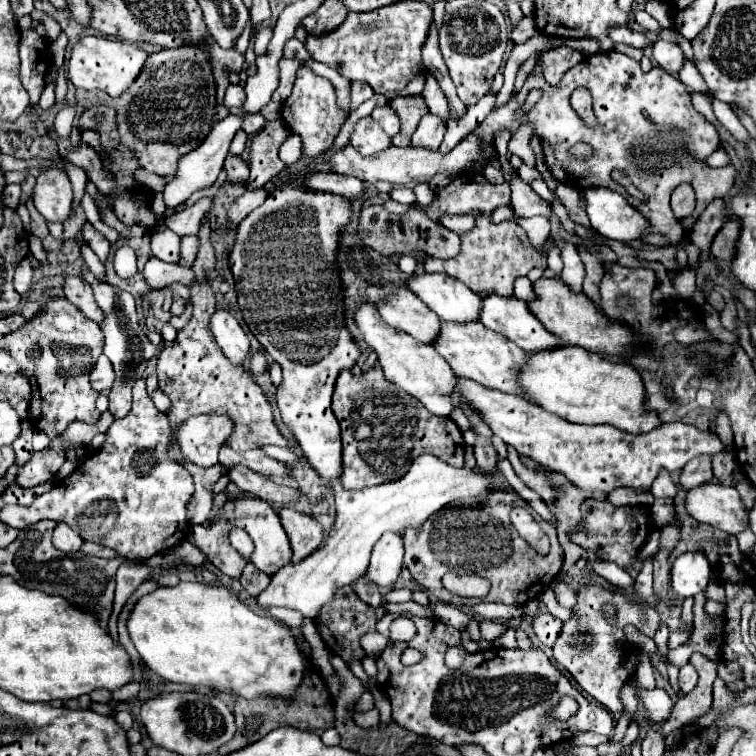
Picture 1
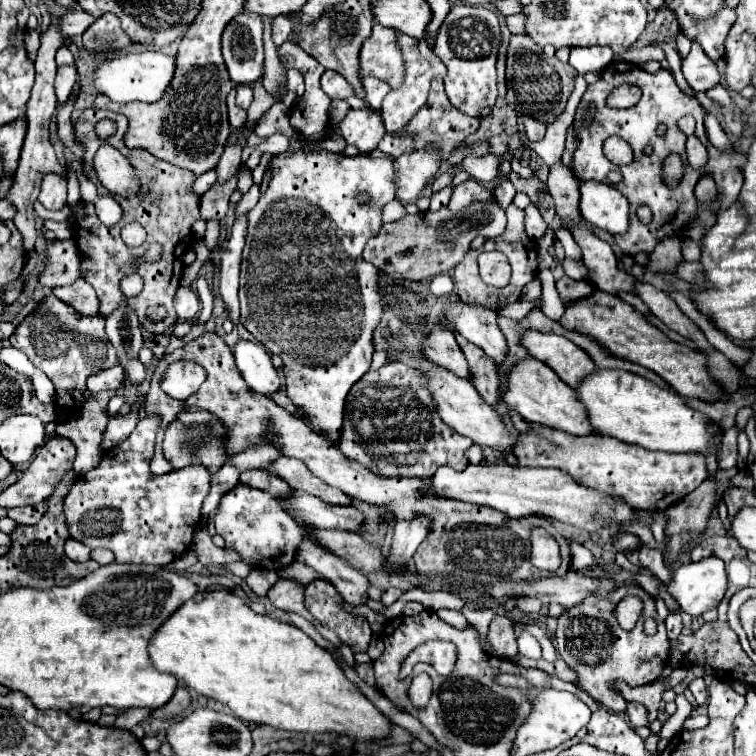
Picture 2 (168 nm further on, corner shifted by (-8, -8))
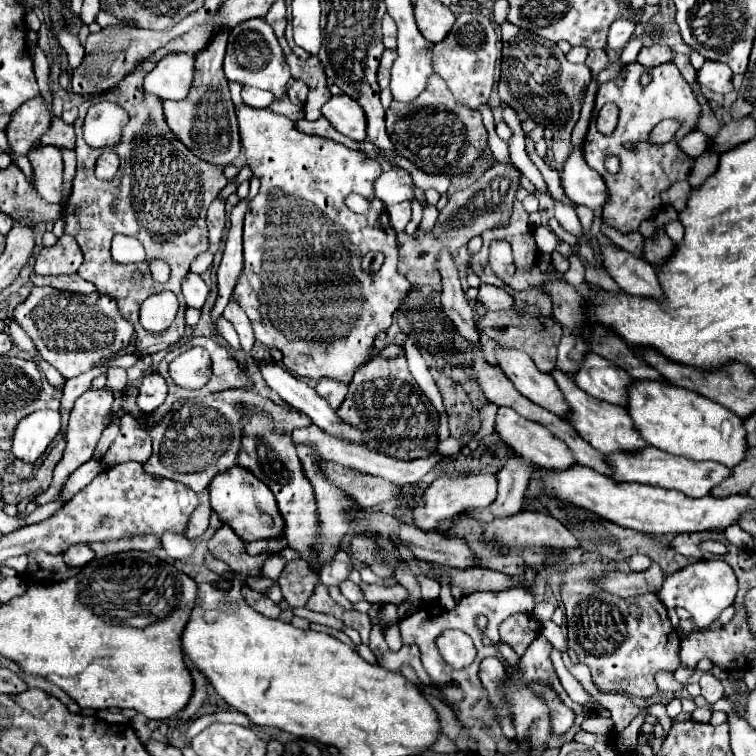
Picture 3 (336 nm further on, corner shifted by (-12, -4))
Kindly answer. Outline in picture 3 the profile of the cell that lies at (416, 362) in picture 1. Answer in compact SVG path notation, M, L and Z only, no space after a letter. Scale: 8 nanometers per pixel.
M504 408L496 412L496 424L494 424L494 432L500 436L500 440L512 448L518 456L534 462L536 466L542 466L542 468L558 468L558 470L564 470L568 466L572 466L576 460L574 456L570 454L568 446L558 440L554 434L550 434L542 424L538 422L532 422L532 420L526 420L522 416L518 416L512 408Z

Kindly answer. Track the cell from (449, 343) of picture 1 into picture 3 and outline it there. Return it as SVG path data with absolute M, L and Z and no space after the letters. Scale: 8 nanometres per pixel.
M554 368L550 374L558 382L560 392L564 394L564 400L568 402L568 408L570 408L570 414L564 418L564 422L568 422L568 426L572 426L580 434L580 438L584 438L596 450L600 450L602 454L610 454L610 452L616 452L616 450L632 452L632 450L640 450L640 448L646 448L648 446L640 438L640 434L636 432L630 416L626 414L626 410L622 406L616 406L616 404L610 404L610 402L602 402L602 400L596 400L596 398L588 396L562 370L556 370Z

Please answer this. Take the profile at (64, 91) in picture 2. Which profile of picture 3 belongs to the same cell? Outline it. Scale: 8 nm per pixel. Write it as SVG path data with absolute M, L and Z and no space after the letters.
M60 28L60 30L56 30L56 32L60 32L60 48L62 50L66 50L66 54L68 54L68 62L70 62L70 68L72 70L76 70L78 66L80 66L80 62L82 62L82 58L84 58L84 48L82 48L82 44L78 42L78 38L74 38L72 34L70 34L70 30L68 28Z

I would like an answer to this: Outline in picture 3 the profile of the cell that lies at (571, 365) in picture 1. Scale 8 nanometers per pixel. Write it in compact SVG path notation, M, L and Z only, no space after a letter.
M632 382L628 386L626 412L636 424L640 436L654 448L690 460L714 460L728 468L736 466L746 452L742 418L728 408L666 382Z

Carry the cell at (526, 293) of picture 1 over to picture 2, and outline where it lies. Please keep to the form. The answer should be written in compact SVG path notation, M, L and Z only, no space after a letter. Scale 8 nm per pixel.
M540 270L538 272L538 278L542 280L542 298L540 298L540 310L552 318L554 322L560 322L562 314L564 314L564 304L556 292L556 286L554 286L554 276L550 270Z

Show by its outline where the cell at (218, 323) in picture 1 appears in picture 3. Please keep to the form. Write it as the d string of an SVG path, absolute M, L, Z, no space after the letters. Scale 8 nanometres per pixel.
M258 360L256 366L258 366L258 370L260 370L260 376L262 376L264 382L268 384L268 388L274 390L274 392L276 392L288 406L292 406L292 408L304 412L306 416L310 416L312 422L314 422L318 428L322 428L324 432L330 432L330 434L334 434L334 436L338 436L338 438L344 438L344 440L348 440L348 442L364 444L362 434L360 434L358 430L354 430L352 426L344 424L344 422L338 418L338 414L328 406L328 402L326 402L324 398L320 398L320 396L316 394L316 390L314 390L310 384L306 384L304 380L292 376L284 366L280 366L280 364L276 364L276 362L270 362L270 360Z

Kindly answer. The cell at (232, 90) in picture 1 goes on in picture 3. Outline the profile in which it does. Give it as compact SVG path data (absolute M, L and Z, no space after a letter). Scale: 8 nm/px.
M242 88L242 100L246 106L252 106L256 110L262 110L262 108L268 108L274 98L272 94L268 94L268 90L260 90L260 88Z

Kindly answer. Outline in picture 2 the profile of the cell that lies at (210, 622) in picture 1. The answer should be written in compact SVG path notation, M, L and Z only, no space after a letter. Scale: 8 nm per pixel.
M228 590L208 592L192 598L186 606L180 606L180 610L156 630L148 652L160 672L170 672L190 690L228 704L232 714L244 722L268 724L290 732L336 732L360 742L374 742L390 736L390 718L344 676L336 658L328 650L320 648L296 626L254 614L242 598Z

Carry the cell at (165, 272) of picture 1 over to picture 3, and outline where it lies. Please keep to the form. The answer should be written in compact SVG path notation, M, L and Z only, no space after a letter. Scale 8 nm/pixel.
M222 316L217 321L217 329L219 334L228 342L228 344L236 351L240 349L240 341L238 334L234 330L232 324Z

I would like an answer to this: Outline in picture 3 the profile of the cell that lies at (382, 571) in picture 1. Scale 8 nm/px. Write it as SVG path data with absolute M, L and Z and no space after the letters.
M472 474L460 478L436 478L420 496L416 506L412 508L412 522L420 530L436 530L436 522L444 522L444 518L452 518L468 508L484 508L496 500L496 478L492 474Z

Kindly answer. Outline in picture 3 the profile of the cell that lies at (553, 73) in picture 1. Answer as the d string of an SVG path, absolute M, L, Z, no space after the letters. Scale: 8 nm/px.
M510 22L502 24L502 42L502 76L498 84L500 100L508 104L516 114L526 114L530 120L536 120L554 132L554 168L560 174L564 158L568 158L572 152L570 132L578 120L586 86L590 84L590 70L586 64L570 64L556 44L528 30L520 30Z

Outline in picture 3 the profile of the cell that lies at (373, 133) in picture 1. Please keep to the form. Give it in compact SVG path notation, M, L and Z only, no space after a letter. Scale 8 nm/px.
M346 94L332 96L322 108L322 116L328 118L330 124L344 136L348 136L356 142L366 140L368 120L364 118L362 106L356 100L352 100L350 96L346 96Z

